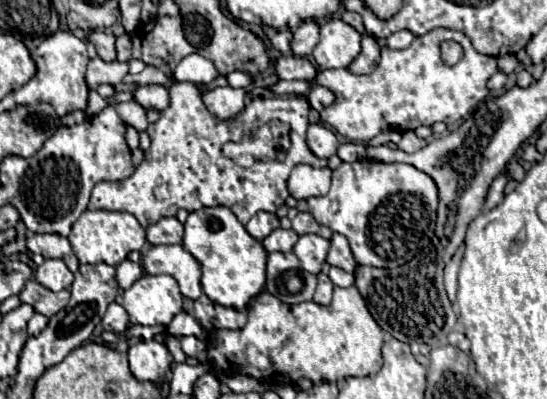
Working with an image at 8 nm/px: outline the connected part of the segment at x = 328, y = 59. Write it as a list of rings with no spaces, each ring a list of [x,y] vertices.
[[[331,18],[321,26],[321,40],[313,48],[319,68],[345,68],[361,52],[361,34],[341,18]]]

